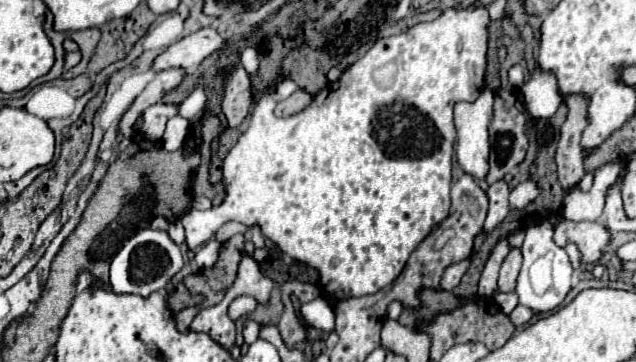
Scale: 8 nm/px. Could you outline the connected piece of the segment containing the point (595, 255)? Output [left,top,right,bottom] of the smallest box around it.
[555,220,609,264]

